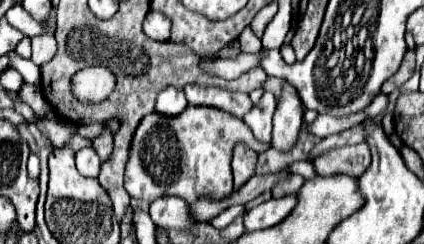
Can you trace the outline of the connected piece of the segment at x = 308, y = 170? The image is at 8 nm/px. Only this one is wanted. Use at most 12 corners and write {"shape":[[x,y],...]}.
{"shape":[[299,161],[288,166],[291,174],[305,181],[317,177],[311,161]]}

